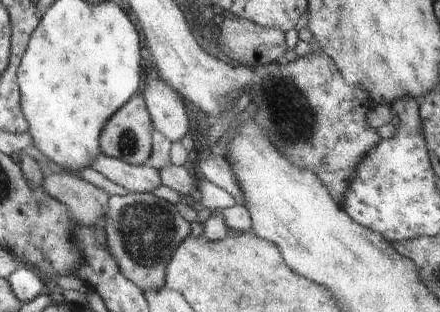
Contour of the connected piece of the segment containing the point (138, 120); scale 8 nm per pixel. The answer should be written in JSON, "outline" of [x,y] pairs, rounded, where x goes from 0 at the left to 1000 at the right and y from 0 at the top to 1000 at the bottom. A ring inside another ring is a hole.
{"outline":[[[302,311],[298,324],[289,324],[239,401],[225,471],[230,490],[250,506],[282,516],[291,526],[309,532],[330,529],[345,487],[345,397],[336,349],[330,349],[330,324],[320,311]]]}

